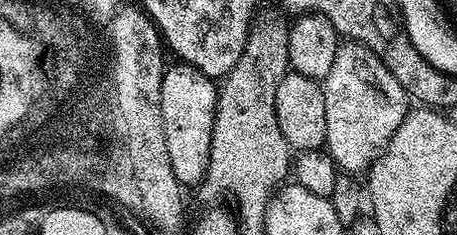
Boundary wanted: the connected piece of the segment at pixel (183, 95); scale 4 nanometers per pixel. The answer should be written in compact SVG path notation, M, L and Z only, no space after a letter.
M169 64L164 70L161 87L162 120L165 123L167 150L174 175L194 175L200 163L210 159L212 128L216 118L218 85L211 77L198 71L192 65Z

